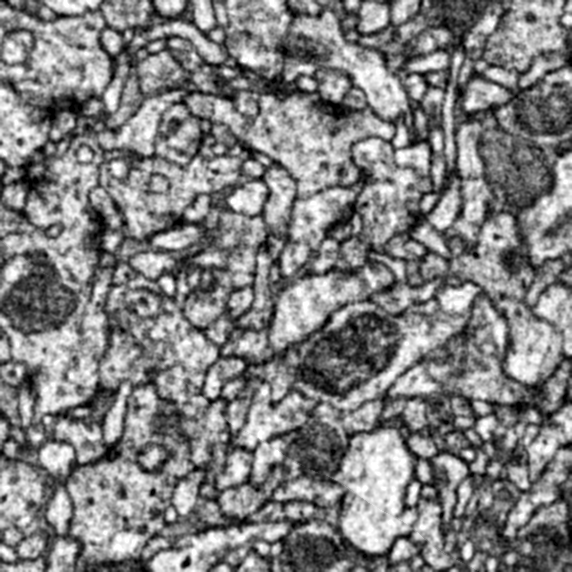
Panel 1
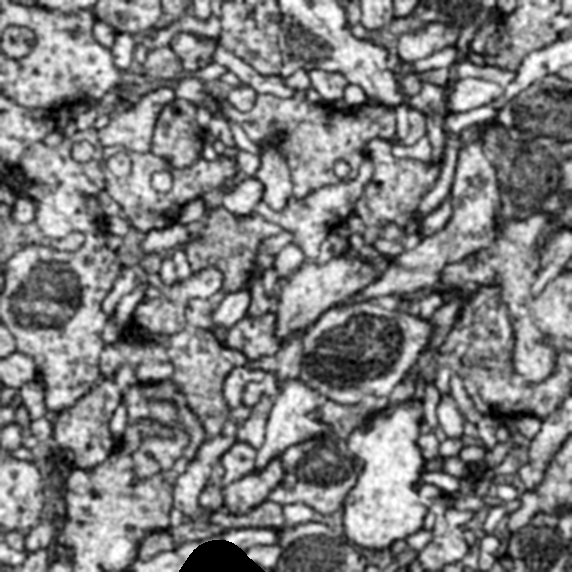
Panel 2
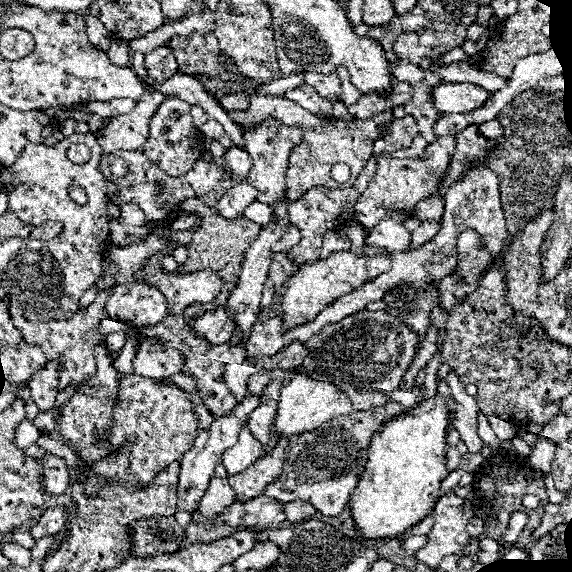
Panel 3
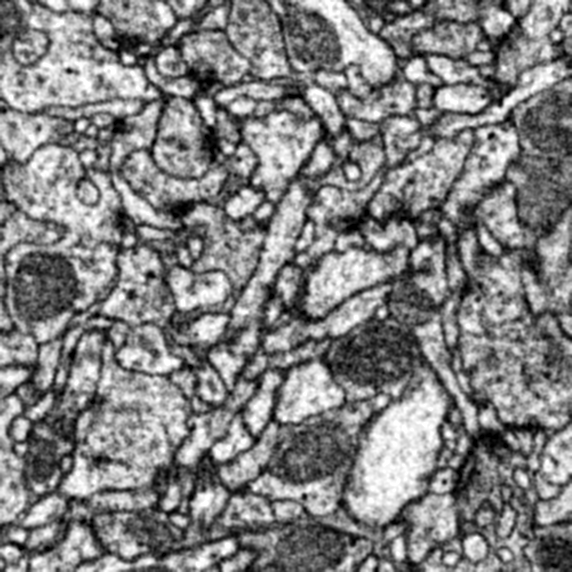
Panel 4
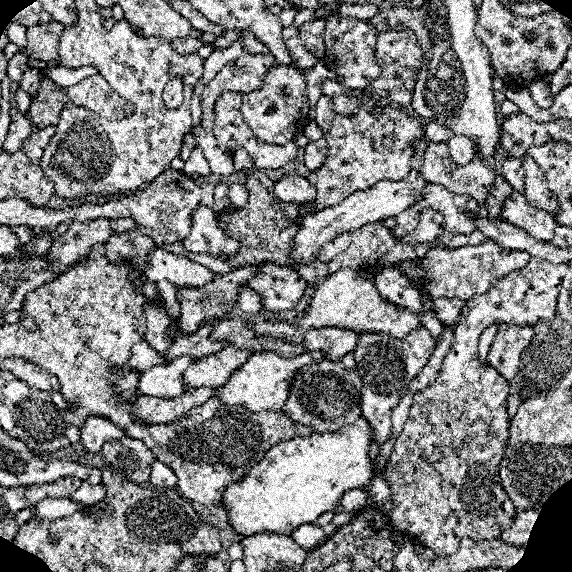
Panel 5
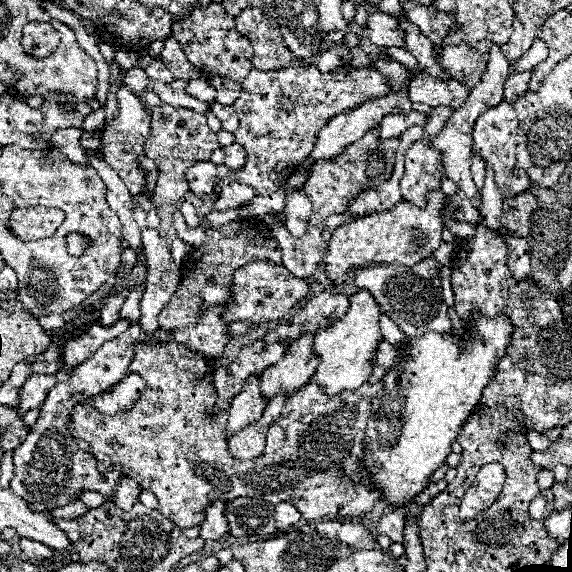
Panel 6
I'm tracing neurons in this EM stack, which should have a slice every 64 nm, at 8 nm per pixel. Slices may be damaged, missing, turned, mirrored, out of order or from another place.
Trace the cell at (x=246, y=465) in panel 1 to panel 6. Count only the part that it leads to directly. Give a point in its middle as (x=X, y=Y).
(x=248, y=407)

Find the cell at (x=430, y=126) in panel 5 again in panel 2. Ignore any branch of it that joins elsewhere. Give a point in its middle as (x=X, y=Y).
(x=331, y=85)

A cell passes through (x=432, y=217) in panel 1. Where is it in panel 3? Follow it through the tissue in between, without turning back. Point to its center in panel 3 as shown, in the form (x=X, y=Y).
(x=429, y=231)

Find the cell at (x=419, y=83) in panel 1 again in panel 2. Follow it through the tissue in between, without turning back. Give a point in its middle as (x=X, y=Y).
(x=411, y=85)

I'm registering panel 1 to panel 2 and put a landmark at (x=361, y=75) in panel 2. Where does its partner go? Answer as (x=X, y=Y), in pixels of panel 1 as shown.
(x=361, y=76)

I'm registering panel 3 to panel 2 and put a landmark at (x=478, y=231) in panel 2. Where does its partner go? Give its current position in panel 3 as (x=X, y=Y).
(x=476, y=235)

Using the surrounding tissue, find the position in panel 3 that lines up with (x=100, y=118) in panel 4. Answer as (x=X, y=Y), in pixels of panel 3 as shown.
(x=89, y=115)

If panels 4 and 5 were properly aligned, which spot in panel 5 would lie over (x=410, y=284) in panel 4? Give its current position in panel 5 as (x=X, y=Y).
(x=391, y=352)

